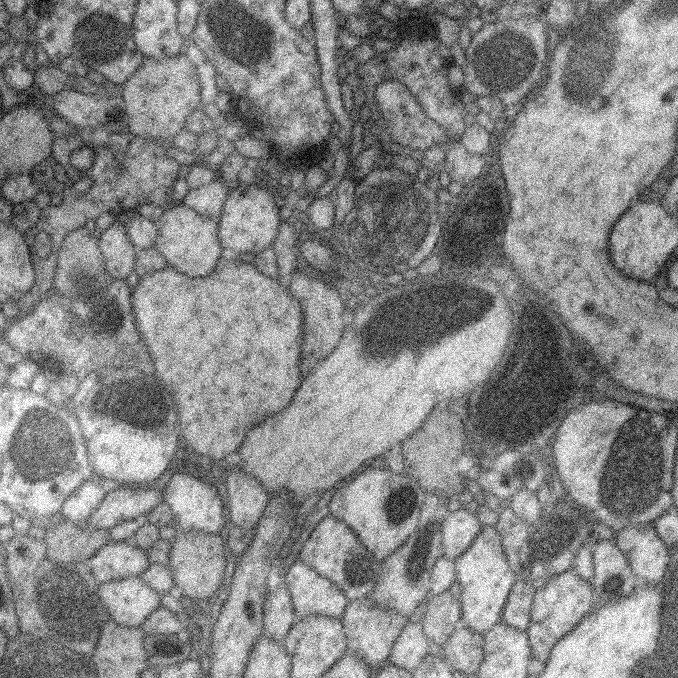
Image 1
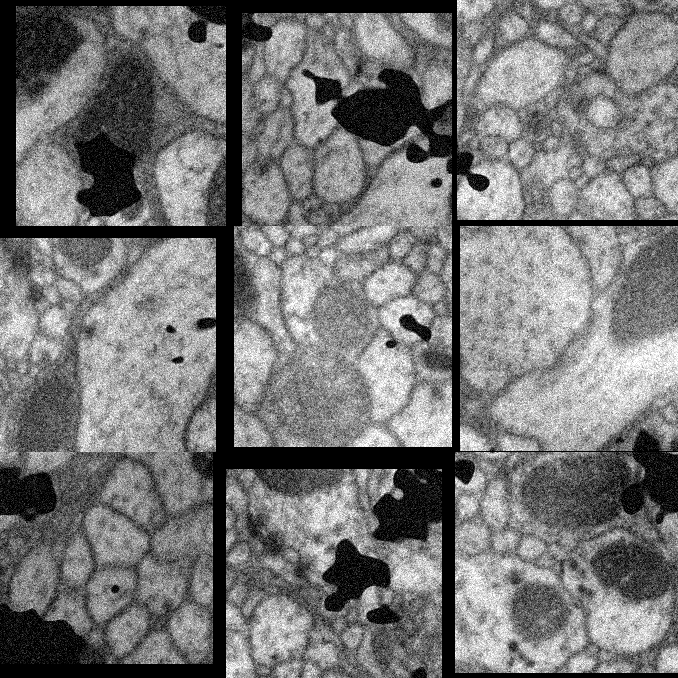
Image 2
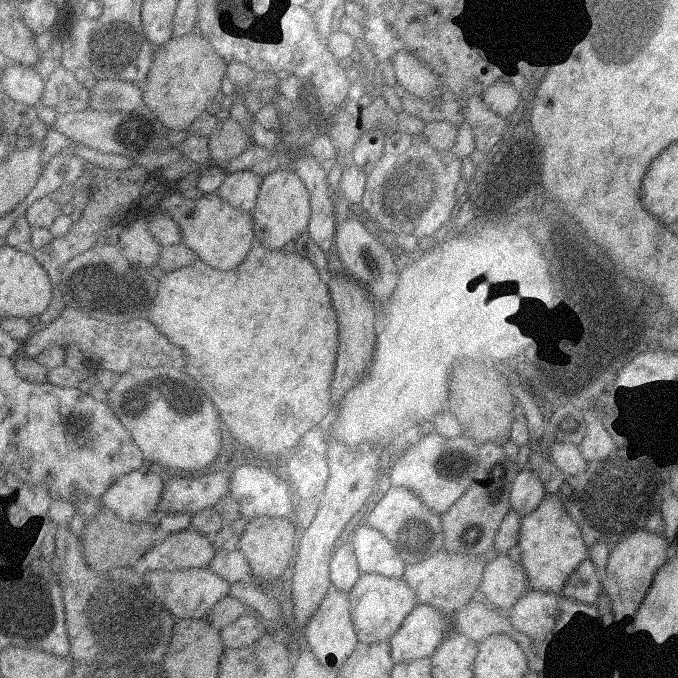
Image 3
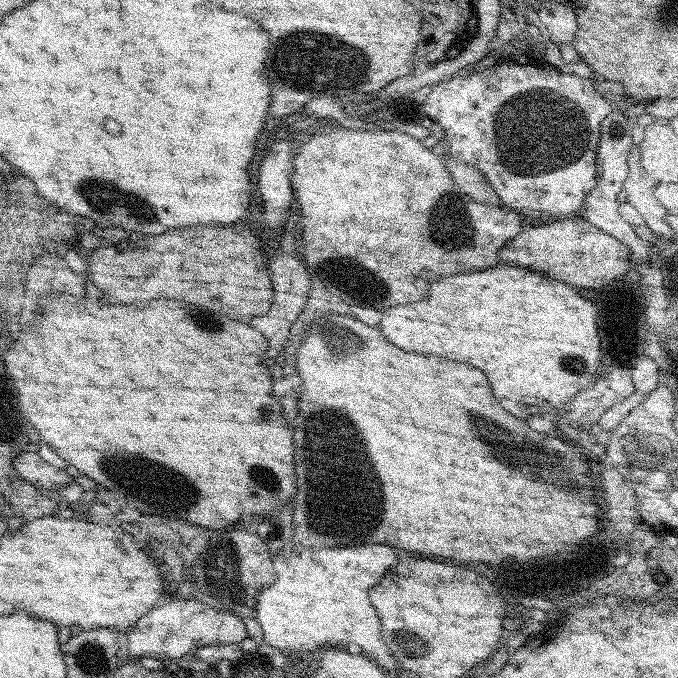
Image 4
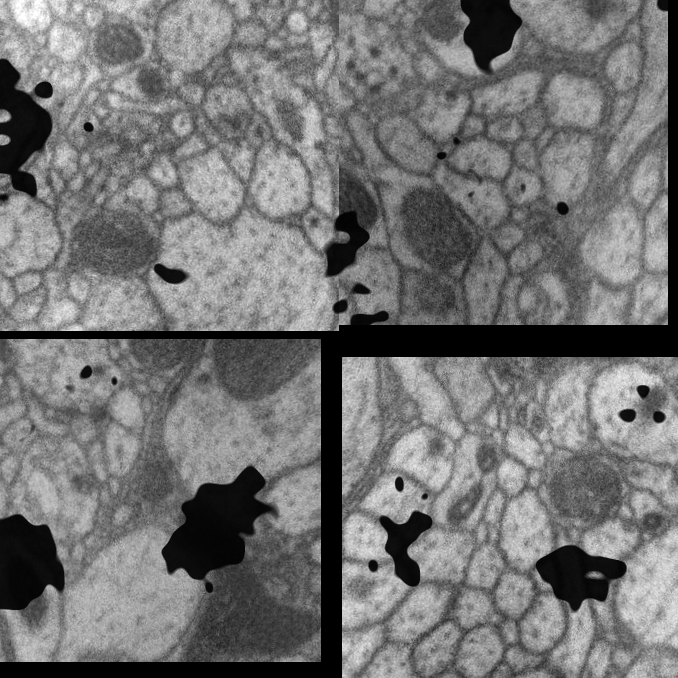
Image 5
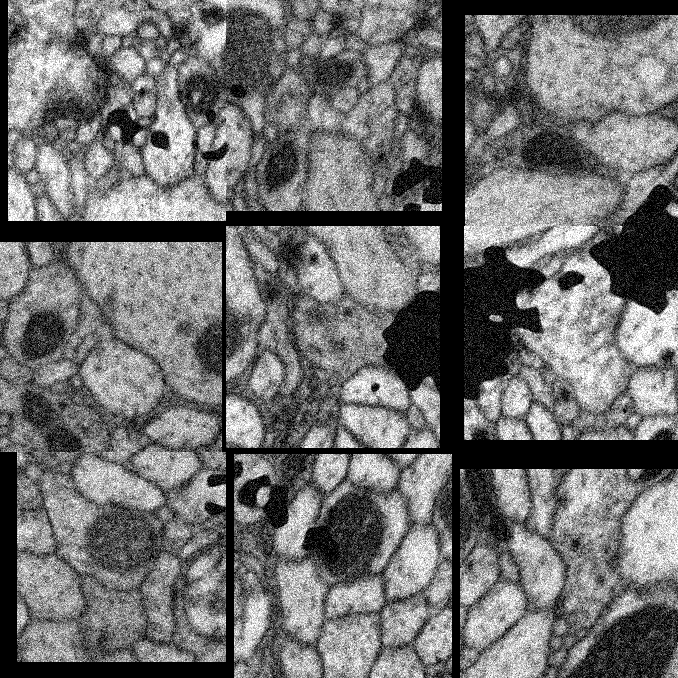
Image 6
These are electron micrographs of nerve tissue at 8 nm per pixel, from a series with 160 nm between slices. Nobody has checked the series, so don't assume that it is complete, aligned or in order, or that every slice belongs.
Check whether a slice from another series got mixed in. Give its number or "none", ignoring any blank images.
4

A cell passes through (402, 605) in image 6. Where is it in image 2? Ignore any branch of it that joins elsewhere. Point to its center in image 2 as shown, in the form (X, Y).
(189, 626)

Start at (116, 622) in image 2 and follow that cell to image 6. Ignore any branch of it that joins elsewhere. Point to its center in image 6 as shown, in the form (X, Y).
(417, 559)

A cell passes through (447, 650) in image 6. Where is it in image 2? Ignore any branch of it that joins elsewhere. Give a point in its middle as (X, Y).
(265, 200)

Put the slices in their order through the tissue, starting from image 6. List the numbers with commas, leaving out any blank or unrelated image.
6, 5, 3, 1, 2

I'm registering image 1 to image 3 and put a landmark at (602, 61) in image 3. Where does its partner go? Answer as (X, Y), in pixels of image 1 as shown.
(562, 107)

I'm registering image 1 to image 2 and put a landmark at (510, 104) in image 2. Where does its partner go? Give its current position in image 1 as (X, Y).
(15, 160)

